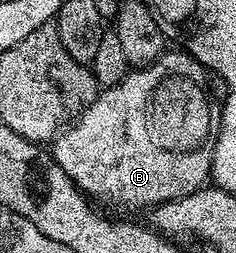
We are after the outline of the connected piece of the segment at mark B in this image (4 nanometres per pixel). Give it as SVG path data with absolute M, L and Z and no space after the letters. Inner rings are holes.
M171 51L163 52L162 56L157 57L154 62L150 65L143 65L141 67L135 68L132 73L132 81L134 77L134 93L126 93L127 86L125 84L112 85L103 88L97 99L88 106L88 108L78 116L78 118L69 127L63 128L62 132L58 134L56 140L52 145L52 152L56 160L58 160L58 166L68 174L68 176L74 180L75 185L82 190L83 193L89 195L91 198L103 197L106 201L119 201L122 205L135 205L136 208L145 210L147 207L153 207L156 205L162 205L166 201L175 201L177 197L187 197L190 193L195 193L196 190L203 188L207 184L208 178L211 176L210 171L210 160L214 154L214 139L216 136L216 113L210 110L210 85L206 82L206 77L208 78L208 70L205 65L201 65L198 60L195 59L191 53L185 51L177 51L178 53L170 53Z

